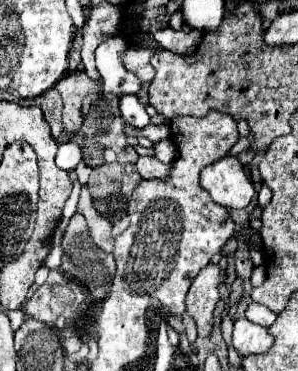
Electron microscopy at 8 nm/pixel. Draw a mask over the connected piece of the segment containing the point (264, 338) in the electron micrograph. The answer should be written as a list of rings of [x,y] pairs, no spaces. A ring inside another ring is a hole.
[[[237,319],[233,329],[233,347],[241,355],[265,353],[273,345],[273,335],[267,327],[255,325],[249,319]]]

